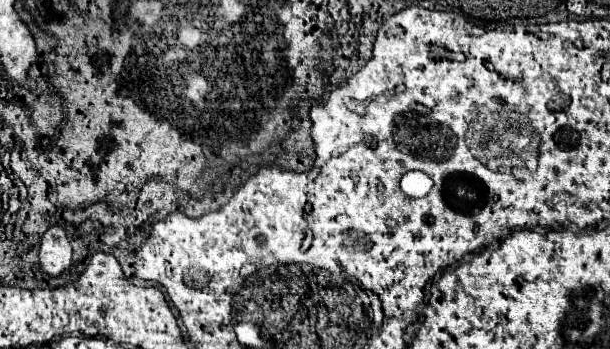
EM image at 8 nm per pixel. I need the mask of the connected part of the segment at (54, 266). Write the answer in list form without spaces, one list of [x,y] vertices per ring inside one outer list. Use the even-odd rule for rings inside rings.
[[[49,227],[39,247],[41,267],[49,275],[59,275],[71,265],[71,245],[63,227]]]

